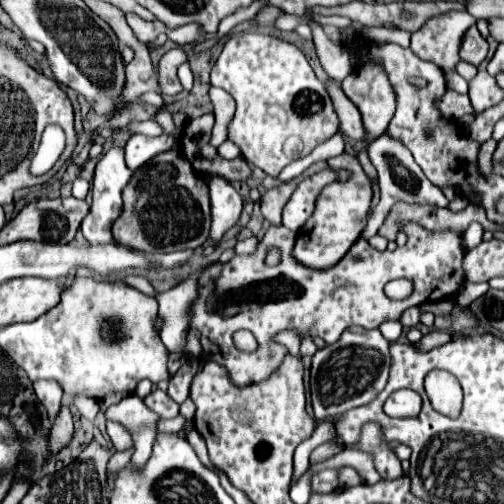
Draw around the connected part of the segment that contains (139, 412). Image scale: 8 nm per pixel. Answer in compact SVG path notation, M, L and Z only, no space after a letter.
M127 396L121 402L107 408L105 418L111 422L119 422L125 426L135 442L135 452L131 462L135 468L143 468L153 452L153 444L157 438L157 422L159 414L151 412L139 396Z

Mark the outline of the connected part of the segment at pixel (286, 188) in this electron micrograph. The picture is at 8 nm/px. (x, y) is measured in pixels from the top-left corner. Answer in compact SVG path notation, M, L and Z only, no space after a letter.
M303 176L287 182L287 184L279 184L277 188L267 190L267 192L261 196L261 212L263 212L263 216L265 216L267 222L271 222L271 224L281 224L281 210L283 210L285 202L289 200L291 190L295 188L295 184L297 184L301 178L303 178Z

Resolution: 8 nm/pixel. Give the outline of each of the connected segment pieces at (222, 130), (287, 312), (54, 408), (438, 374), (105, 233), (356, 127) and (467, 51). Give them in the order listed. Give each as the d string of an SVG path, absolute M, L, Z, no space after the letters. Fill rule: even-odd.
M211 86L209 96L215 106L215 126L213 126L213 146L217 148L227 140L227 126L233 120L236 103L227 92L221 88Z
M407 224L403 226L403 232L409 232L409 240L405 246L389 252L377 252L375 248L371 248L365 238L359 238L349 252L339 260L339 264L327 268L327 270L315 270L315 268L307 268L303 264L299 264L293 258L293 246L295 246L295 238L297 234L285 226L269 226L269 230L265 232L265 236L259 240L257 248L253 254L243 254L243 256L233 256L227 264L221 262L213 262L209 264L199 278L199 296L197 300L191 304L191 330L199 330L201 334L201 356L199 360L203 362L217 362L221 366L227 368L227 374L231 378L231 382L237 386L249 386L249 384L257 384L267 380L283 362L283 358L287 356L287 348L283 344L273 342L277 332L283 330L295 330L299 334L299 338L303 340L305 336L311 338L323 338L327 344L333 344L335 340L339 340L341 332L345 328L351 326L361 326L361 328L379 328L381 322L385 320L397 320L401 316L403 310L407 310L409 306L421 306L423 302L437 302L443 298L451 298L455 296L455 292L459 292L459 288L465 282L463 276L463 256L465 256L465 248L461 242L461 234L457 232L429 232L425 228L419 228L417 224ZM269 244L275 244L283 258L281 264L277 266L267 266L263 264L263 254L267 250ZM395 278L407 278L413 282L413 292L409 298L405 300L391 300L385 296L383 288L389 280ZM239 328L247 328L255 334L259 348L253 354L243 354L235 348L233 344L233 332Z
M41 380L41 382L35 382L33 388L35 388L37 398L41 400L41 404L45 406L45 410L49 414L49 422L53 424L57 414L59 414L59 410L61 410L61 396L63 396L61 386L53 384L49 380Z
M431 370L424 380L424 388L436 411L452 418L458 417L463 391L455 376L443 370Z
M113 146L97 162L95 178L93 178L93 186L91 186L91 210L89 210L89 214L85 216L85 220L81 224L81 232L89 240L89 244L115 244L115 240L111 236L111 224L117 220L117 216L121 212L121 206L123 206L121 190L127 184L127 180L131 180L131 174L133 172L125 166L123 150L119 146Z
M329 80L325 82L325 88L333 100L333 108L339 116L339 128L343 130L345 136L349 136L351 140L363 140L365 138L365 128L363 128L363 122L361 122L361 114L357 110L357 106L343 94L339 82L335 80Z
M471 26L465 32L465 36L461 40L459 56L461 56L461 60L465 60L465 62L469 62L473 66L479 66L485 60L485 56L487 56L487 40L479 34L477 26Z

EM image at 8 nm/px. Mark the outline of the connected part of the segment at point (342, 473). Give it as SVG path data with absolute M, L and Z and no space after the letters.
M343 466L339 470L339 486L355 486L355 484L361 484L361 478L357 474L355 468L349 468L349 466Z

